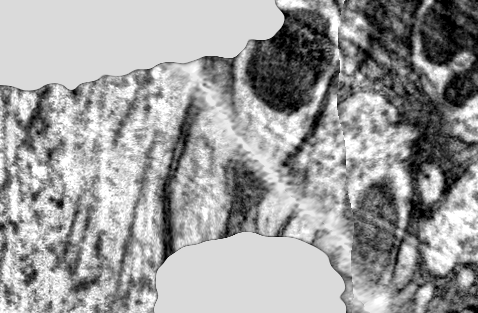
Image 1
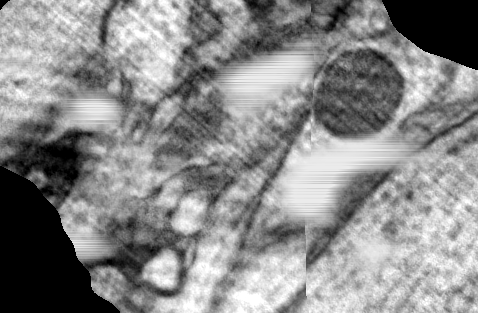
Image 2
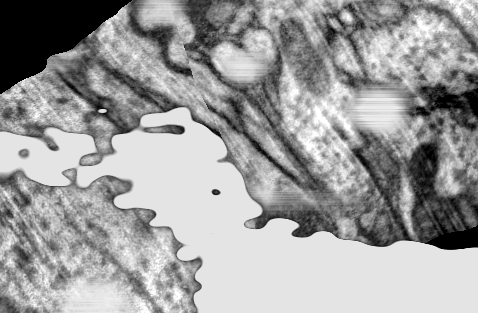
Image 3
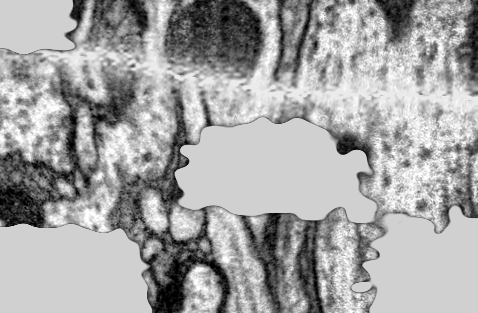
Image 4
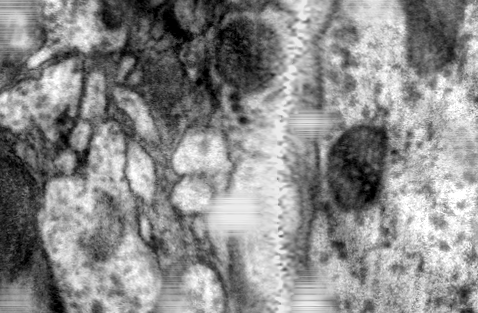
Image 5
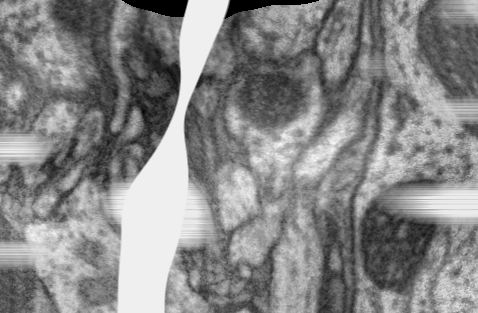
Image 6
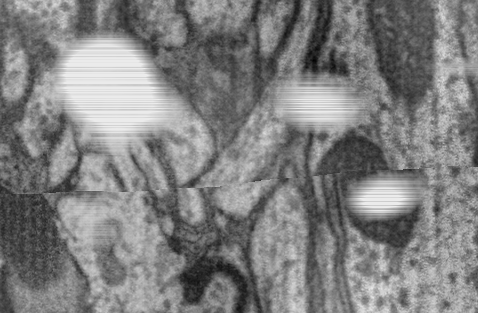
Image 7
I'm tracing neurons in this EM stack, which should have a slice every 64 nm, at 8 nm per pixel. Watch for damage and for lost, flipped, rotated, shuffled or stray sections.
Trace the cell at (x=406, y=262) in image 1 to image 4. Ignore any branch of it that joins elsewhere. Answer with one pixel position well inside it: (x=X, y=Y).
(x=84, y=137)

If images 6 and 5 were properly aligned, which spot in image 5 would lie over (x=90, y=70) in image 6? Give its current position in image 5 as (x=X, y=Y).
(x=113, y=32)

